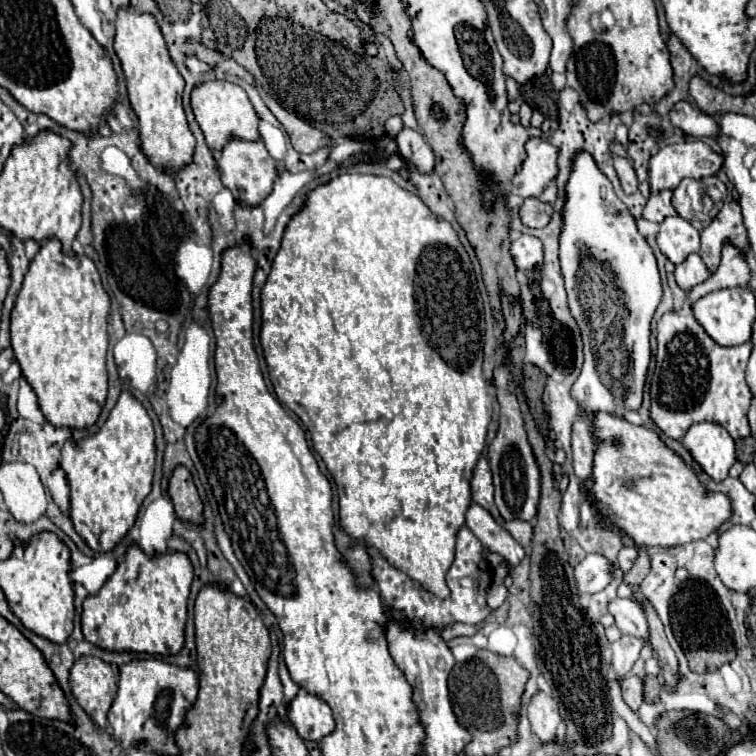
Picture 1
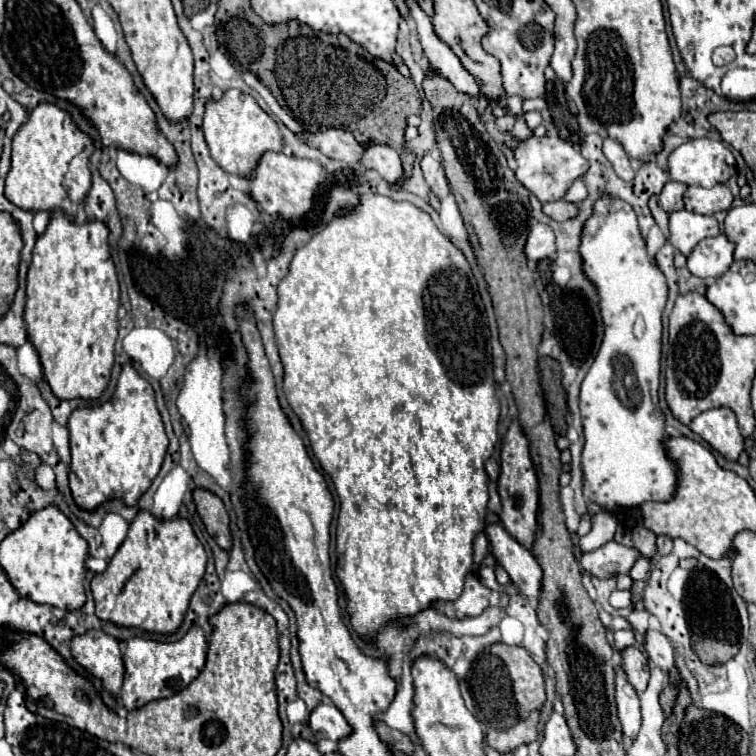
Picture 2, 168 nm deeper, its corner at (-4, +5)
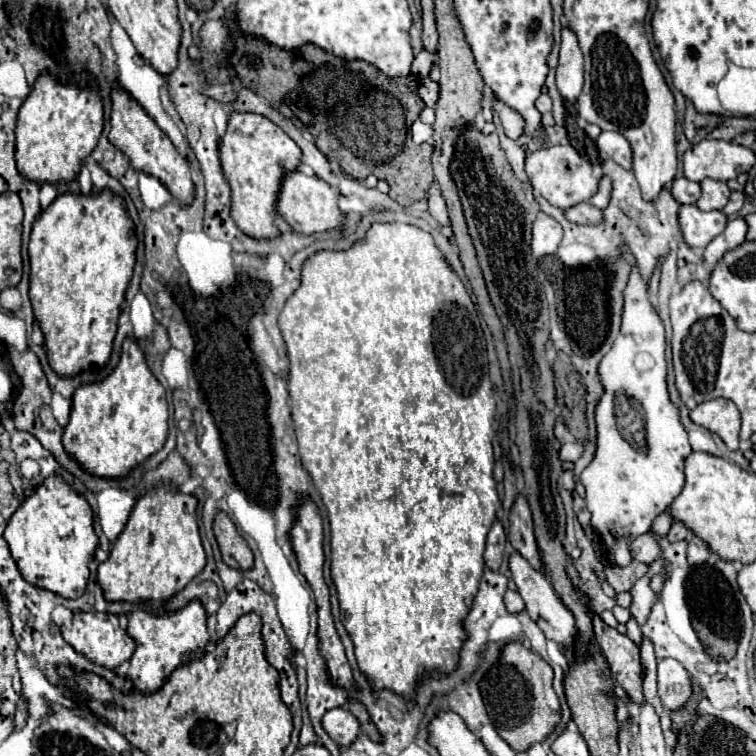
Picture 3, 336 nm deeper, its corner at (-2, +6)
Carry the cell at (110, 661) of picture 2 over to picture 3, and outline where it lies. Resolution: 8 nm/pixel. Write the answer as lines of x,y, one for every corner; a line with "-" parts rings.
75,612
73,614
73,624
69,628
61,626
61,634
67,644
71,644
77,652
81,652
85,658
89,658
95,664
107,666
111,670
117,670
121,662
129,660
133,654
133,638
119,626
119,616
117,614
107,614
107,612

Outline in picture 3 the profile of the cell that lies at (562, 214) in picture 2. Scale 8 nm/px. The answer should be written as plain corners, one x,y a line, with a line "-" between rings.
589,202
569,208
565,212
565,216
567,216
567,220
571,220
575,224
601,224
601,220
603,220
603,212
599,208
593,208
593,204
589,204

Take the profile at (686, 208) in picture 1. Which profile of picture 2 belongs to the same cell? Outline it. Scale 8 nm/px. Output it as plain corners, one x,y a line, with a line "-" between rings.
719,183
711,189
691,185
691,187
687,187
683,201
685,201
687,211
701,213
701,215
713,215
717,211
727,211
733,203
733,195
725,183

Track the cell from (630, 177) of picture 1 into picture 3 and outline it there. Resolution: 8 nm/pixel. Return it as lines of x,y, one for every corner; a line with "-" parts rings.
601,132
597,138
597,148
603,156
613,158
623,168
631,168
631,146
619,132

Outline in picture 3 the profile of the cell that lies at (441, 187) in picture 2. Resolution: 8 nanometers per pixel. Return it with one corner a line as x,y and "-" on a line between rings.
433,184
429,188
429,214
441,224
441,226
449,226
449,216
447,216
447,206
445,200
441,198
441,192
437,188
437,184

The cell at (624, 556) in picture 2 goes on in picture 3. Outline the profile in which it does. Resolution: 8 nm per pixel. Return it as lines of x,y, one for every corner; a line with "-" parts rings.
647,532
643,536
639,536
633,544
631,544
631,554
635,560
641,560
641,562
647,562
651,564
653,560
657,560
661,556
661,540
653,534
653,532

